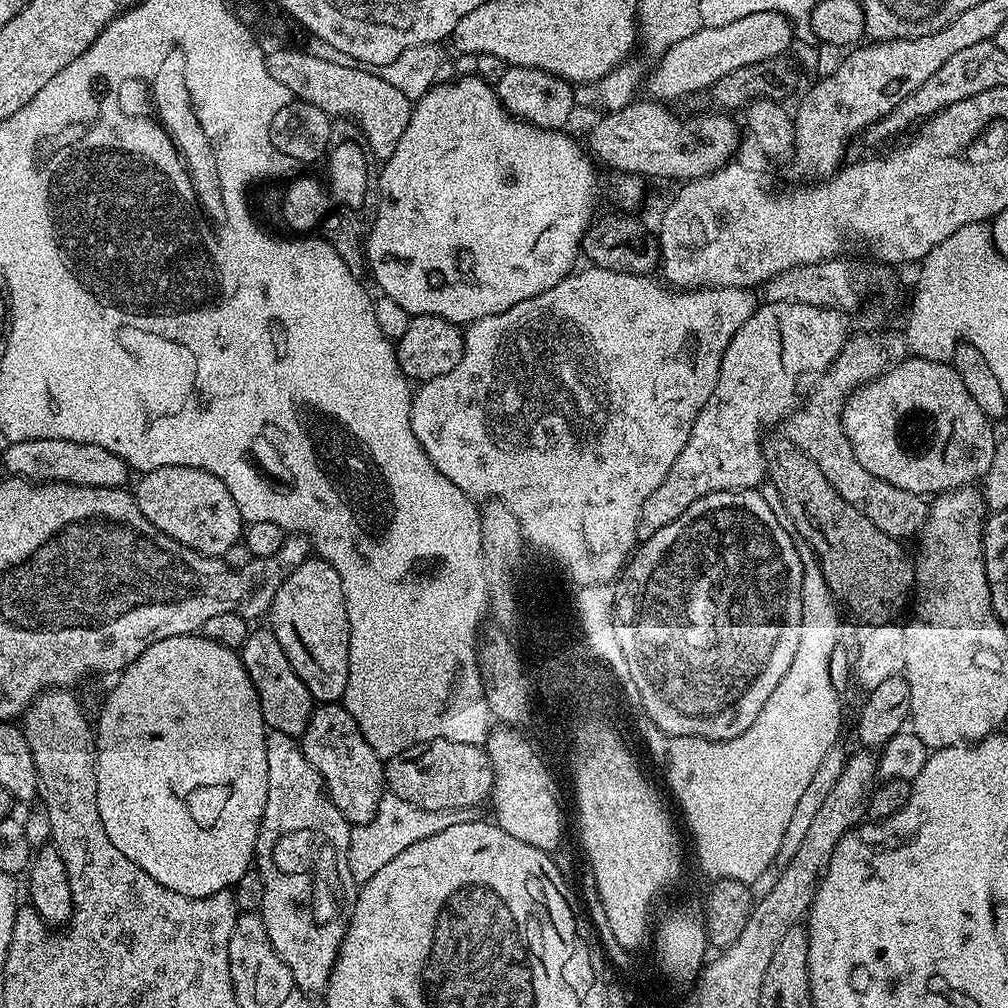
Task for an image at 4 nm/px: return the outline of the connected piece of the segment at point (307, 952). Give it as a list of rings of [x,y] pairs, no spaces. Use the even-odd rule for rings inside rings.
[[[269,731],[264,741],[268,789],[266,810],[256,839],[254,864],[265,883],[265,893],[258,914],[266,926],[266,934],[270,934],[270,946],[274,946],[278,958],[282,958],[290,970],[293,985],[303,992],[320,994],[327,989],[352,917],[352,907],[356,905],[358,886],[350,874],[348,861],[353,825],[348,823],[338,806],[334,806],[323,778],[314,766],[310,766],[297,737]]]

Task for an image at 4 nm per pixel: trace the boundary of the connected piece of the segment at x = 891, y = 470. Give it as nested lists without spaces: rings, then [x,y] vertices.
[[[921,356],[893,364],[881,376],[859,385],[844,401],[840,421],[854,450],[854,458],[858,458],[870,474],[882,478],[882,482],[890,482],[890,486],[898,486],[915,496],[927,497],[983,481],[990,470],[998,441],[997,434],[992,433],[993,421],[970,398],[952,364],[924,360]]]

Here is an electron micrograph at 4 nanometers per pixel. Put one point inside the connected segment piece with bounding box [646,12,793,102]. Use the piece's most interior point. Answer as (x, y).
(697, 62)

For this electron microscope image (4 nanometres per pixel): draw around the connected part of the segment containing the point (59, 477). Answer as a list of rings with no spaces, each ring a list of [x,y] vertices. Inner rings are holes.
[[[42,438],[17,444],[9,443],[7,447],[4,452],[3,471],[7,475],[18,476],[21,480],[77,484],[91,488],[123,488],[129,483],[128,463],[102,446],[58,438]]]

